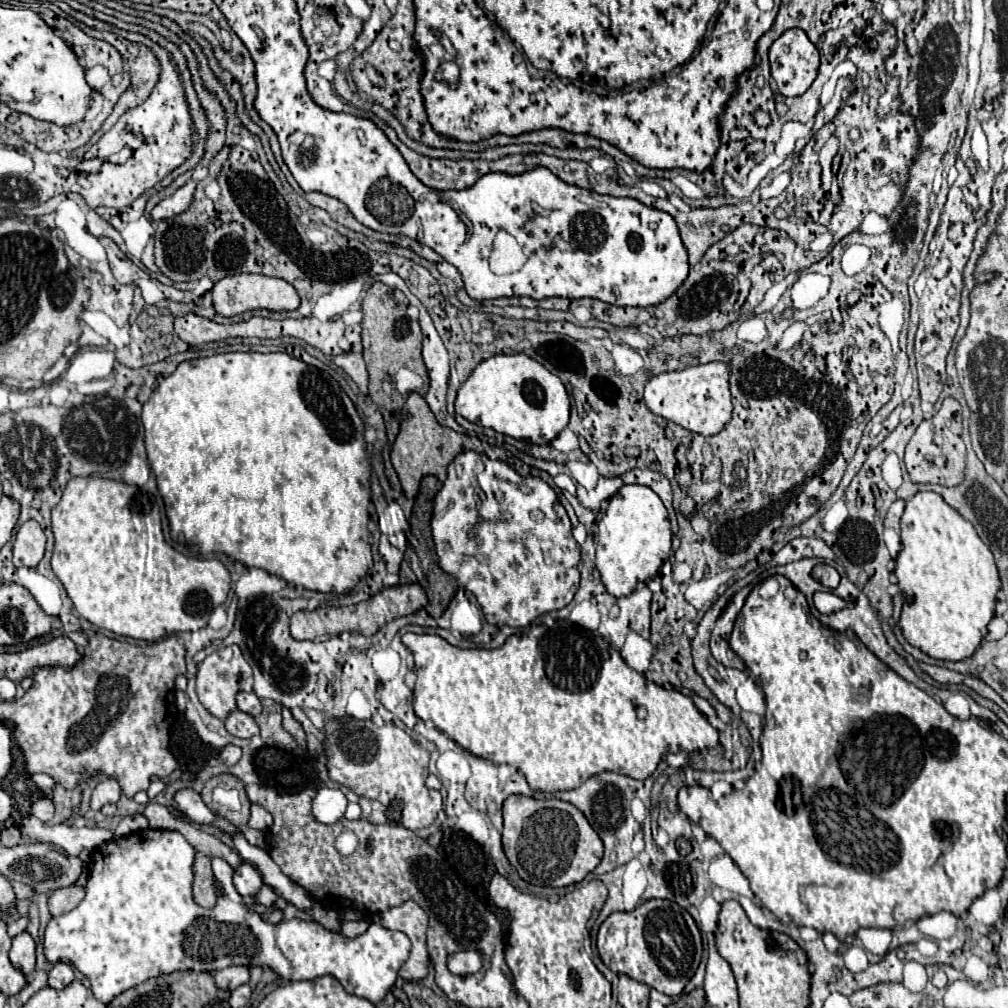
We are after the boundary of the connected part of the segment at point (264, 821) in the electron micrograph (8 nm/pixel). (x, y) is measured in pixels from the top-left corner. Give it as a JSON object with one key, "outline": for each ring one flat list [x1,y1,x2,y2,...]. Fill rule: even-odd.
{"outline":[[252,805,252,811,250,811,250,821,248,821,250,827,254,829,260,829,260,831,268,831,272,827,272,815,270,811,266,811,262,805]]}

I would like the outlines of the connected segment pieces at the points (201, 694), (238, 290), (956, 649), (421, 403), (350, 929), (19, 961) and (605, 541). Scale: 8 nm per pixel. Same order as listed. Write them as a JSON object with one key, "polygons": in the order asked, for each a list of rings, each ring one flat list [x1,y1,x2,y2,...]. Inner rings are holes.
{"polygons":[[[226,645,212,651,200,665,196,675,196,695,200,703,218,719,224,719,232,709,236,709,236,693,252,691,252,667,244,659,238,645]],[[240,273,240,275,220,279,212,289,212,297,214,297,216,313,220,313,224,317,234,317,234,315,240,315,240,313,252,311,252,309,294,311,300,305,300,297,298,297,296,289,290,283,286,283,284,279,252,275,252,273]],[[918,491,912,499,906,501,906,509,900,519,900,537,902,549,894,559,894,575,904,595,904,607,898,619,902,635,910,645,922,649,934,659,962,661,970,657,988,631,986,627,994,617,996,593,1000,589,1000,575,992,551,978,537,972,523,964,519,956,509,952,509,942,499,942,495,934,491]],[[410,393,404,411,402,411,402,425,400,425,400,433,392,445,392,465,400,477,404,495,408,499,414,499,418,495,418,487,420,487,420,479,424,475,434,475,440,481,446,479,446,467,450,465,450,461,460,455,464,451,462,447,462,435,448,427,442,427,434,413,430,411,428,403,424,401,422,395,418,393]],[[360,919,360,921,340,921,340,929,346,937,358,937,360,933,364,933,364,929,368,929,368,921]],[[20,933,18,937,12,939,12,949,10,949,10,961,16,969,20,969,24,975,34,971,34,939,30,937,30,933]],[[624,485,624,489,620,489,608,501,608,507,598,521,594,545,596,545,596,569,600,571,604,587,614,597,630,595,638,583,644,583,648,579,671,575,660,573,663,570,663,564,667,560,671,561,672,531,668,511,664,509,660,497,656,497,656,493,652,493,652,489,648,489,644,485]]]}

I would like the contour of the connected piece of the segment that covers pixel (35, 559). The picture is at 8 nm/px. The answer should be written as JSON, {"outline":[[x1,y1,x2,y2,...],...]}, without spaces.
{"outline":[[26,521,20,525,14,539,14,565,34,569,44,557,46,535,36,521]]}

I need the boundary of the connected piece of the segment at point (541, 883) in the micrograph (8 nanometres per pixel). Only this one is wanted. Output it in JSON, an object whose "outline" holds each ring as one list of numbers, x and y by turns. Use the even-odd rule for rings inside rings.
{"outline":[[510,795,502,805,502,845,518,875,538,887,566,887,582,881,602,861,602,841,572,803]]}

